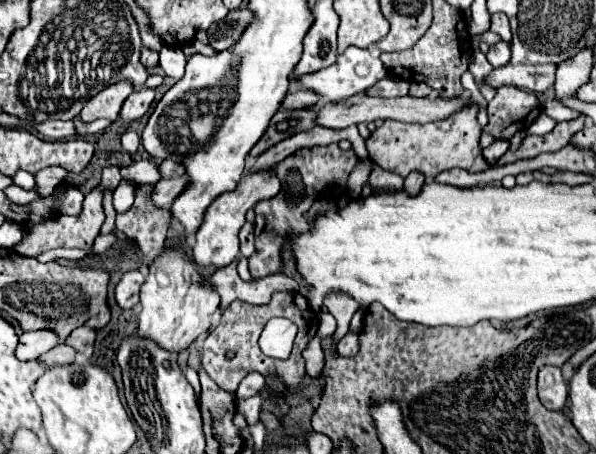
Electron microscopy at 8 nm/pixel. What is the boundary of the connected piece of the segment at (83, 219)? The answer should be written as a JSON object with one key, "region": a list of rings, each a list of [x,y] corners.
{"region":[[[106,167],[102,171],[102,181],[98,187],[94,187],[86,199],[84,199],[84,207],[82,207],[82,213],[78,217],[68,217],[68,215],[62,215],[60,219],[52,219],[52,221],[46,221],[46,223],[40,223],[36,225],[34,229],[26,231],[22,241],[16,245],[16,251],[24,257],[38,257],[40,253],[44,251],[50,251],[50,249],[58,249],[58,247],[64,247],[64,249],[82,249],[86,251],[88,255],[92,255],[92,245],[94,245],[94,239],[96,235],[100,233],[100,227],[104,223],[104,209],[102,209],[102,199],[104,199],[104,191],[114,191],[114,187],[120,183],[120,177],[114,177],[114,167]]]}

